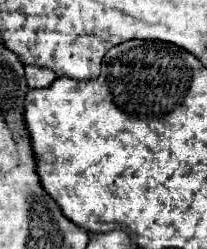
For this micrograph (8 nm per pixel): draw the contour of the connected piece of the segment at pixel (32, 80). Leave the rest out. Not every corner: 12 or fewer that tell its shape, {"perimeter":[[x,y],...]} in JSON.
{"perimeter":[[25,66],[29,88],[49,88],[55,72],[43,66]]}

